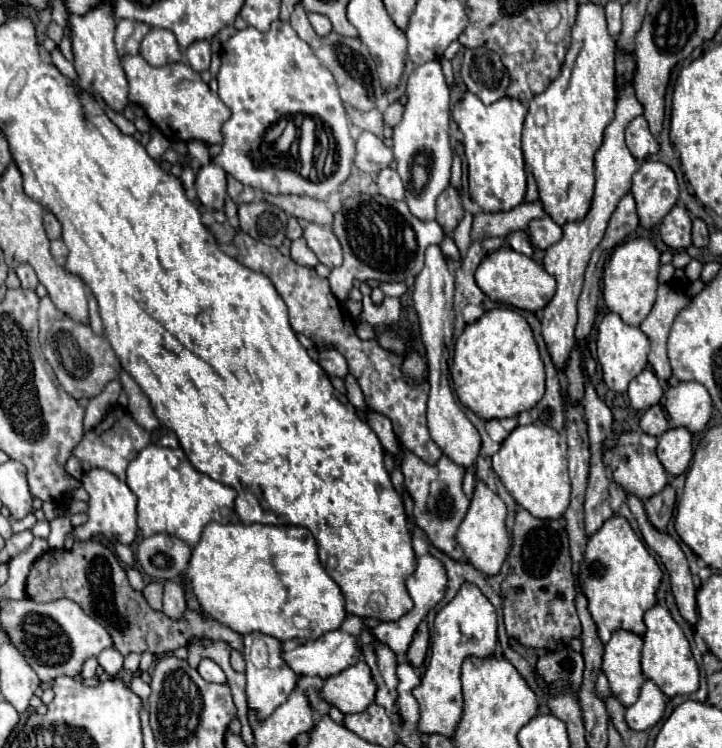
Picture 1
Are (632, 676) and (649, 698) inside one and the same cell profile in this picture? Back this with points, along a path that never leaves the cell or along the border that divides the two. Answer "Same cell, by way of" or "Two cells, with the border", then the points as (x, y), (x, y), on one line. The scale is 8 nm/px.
Two cells, with the border (627, 708), (630, 707), (630, 705), (634, 705), (634, 703), (636, 703), (638, 697), (640, 696), (642, 685), (644, 685), (644, 683), (647, 680)

